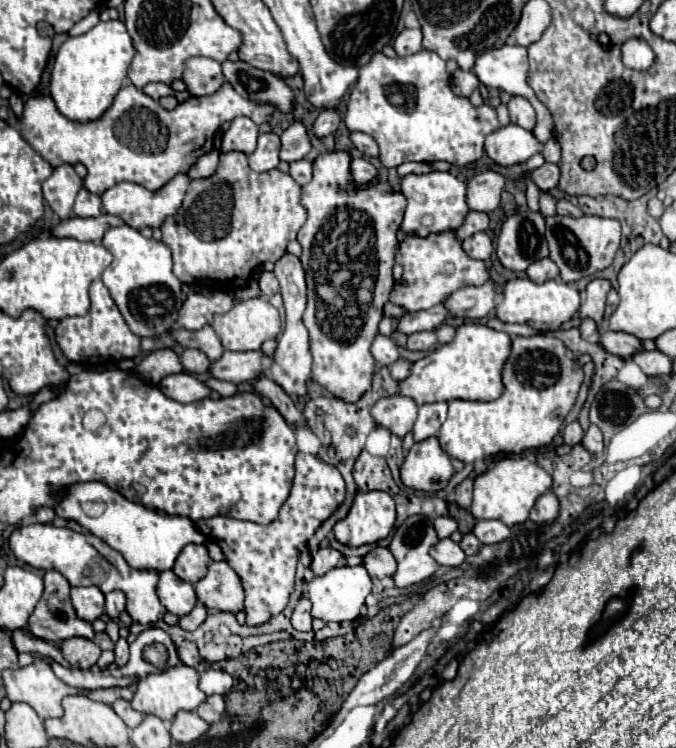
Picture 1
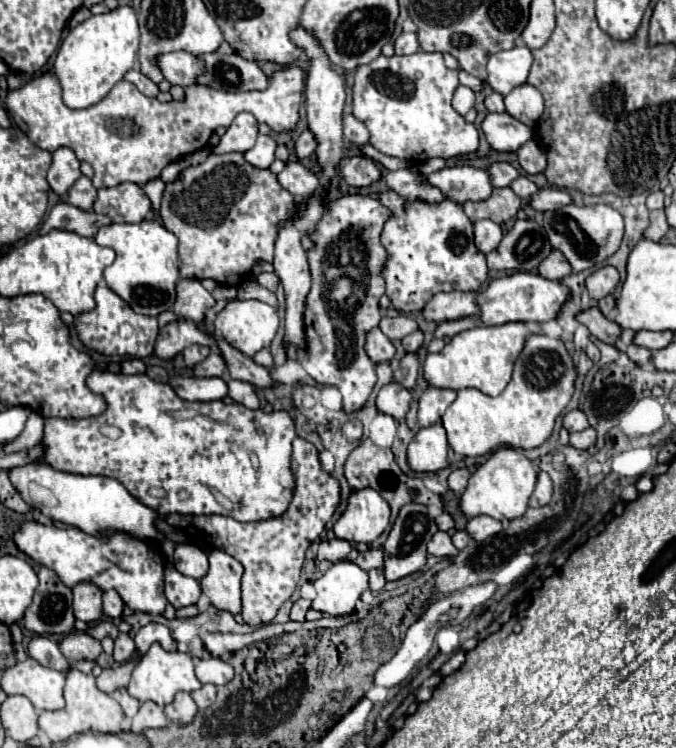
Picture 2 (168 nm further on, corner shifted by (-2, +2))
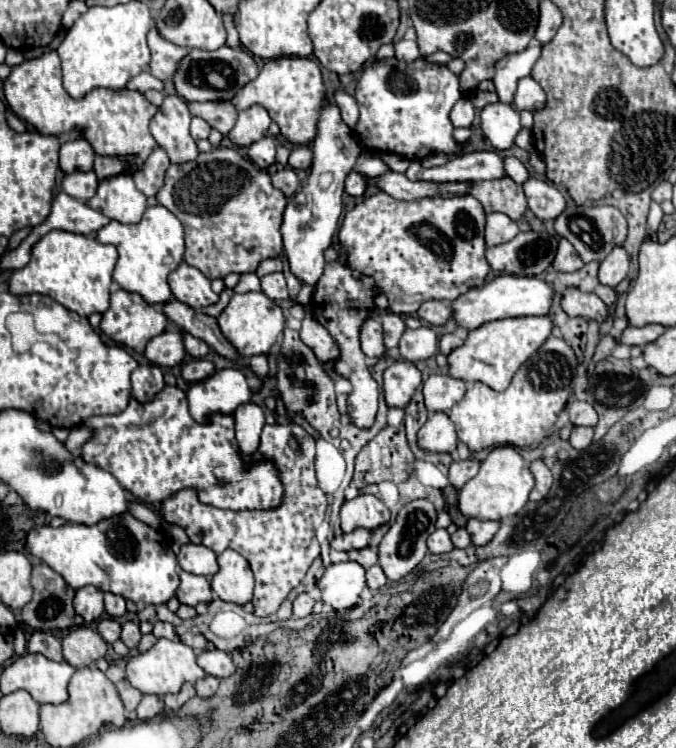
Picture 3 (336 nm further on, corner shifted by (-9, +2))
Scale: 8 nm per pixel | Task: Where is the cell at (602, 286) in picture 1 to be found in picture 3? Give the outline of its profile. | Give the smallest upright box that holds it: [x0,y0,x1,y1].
[599,246,631,286]

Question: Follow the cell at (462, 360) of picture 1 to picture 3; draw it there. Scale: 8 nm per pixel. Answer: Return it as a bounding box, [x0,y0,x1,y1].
[449,316,553,392]

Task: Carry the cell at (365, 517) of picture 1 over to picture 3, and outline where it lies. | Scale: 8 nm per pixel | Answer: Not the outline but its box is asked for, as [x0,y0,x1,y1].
[341,494,389,532]

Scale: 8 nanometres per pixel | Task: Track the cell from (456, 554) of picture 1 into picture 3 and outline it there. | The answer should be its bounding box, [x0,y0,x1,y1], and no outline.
[427,530,453,554]

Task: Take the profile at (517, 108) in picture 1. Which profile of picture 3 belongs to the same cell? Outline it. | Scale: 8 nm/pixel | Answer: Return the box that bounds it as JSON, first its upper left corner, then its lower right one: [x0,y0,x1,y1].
[513,78,545,112]

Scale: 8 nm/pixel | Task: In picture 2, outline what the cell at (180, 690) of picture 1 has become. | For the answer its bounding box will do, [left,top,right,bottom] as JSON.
[128,644,202,708]

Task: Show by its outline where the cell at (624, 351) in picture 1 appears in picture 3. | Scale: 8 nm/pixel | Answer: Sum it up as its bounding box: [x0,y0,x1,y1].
[561,288,607,322]

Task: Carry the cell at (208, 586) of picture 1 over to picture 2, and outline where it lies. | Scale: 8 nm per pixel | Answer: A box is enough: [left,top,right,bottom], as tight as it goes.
[200,550,242,614]

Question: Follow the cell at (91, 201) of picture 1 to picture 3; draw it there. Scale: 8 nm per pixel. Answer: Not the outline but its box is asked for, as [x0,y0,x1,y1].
[61,170,99,202]

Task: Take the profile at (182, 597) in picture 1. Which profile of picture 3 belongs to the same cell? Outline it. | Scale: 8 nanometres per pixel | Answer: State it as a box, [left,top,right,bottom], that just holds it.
[177,572,213,606]

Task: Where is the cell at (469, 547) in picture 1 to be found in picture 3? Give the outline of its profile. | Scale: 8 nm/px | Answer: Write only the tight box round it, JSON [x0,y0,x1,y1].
[451,528,471,548]

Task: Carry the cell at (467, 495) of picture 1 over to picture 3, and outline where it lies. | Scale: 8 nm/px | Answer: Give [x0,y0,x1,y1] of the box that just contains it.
[449,460,479,490]

